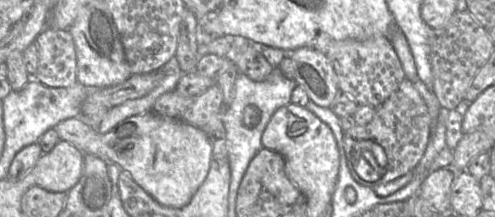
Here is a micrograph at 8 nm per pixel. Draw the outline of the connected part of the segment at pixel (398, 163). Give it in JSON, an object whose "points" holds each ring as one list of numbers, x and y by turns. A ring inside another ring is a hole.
{"points":[[404,79,398,89,378,108,371,122,365,125,355,125,344,132,344,149,347,166,353,179,370,188,386,184,408,172,412,172,423,157,432,134,432,117,427,105,413,83]]}

